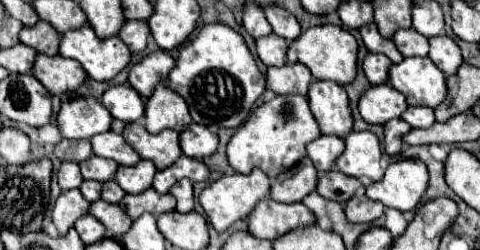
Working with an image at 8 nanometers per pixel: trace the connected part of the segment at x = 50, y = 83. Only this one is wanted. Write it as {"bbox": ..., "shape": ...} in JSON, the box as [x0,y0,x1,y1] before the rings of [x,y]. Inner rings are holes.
{"bbox":[32,54,86,94],"shape":[[[38,54],[32,74],[44,84],[44,88],[50,94],[64,94],[64,92],[74,92],[82,86],[86,80],[86,72],[82,64],[76,60],[64,58],[64,56],[44,56]]]}

